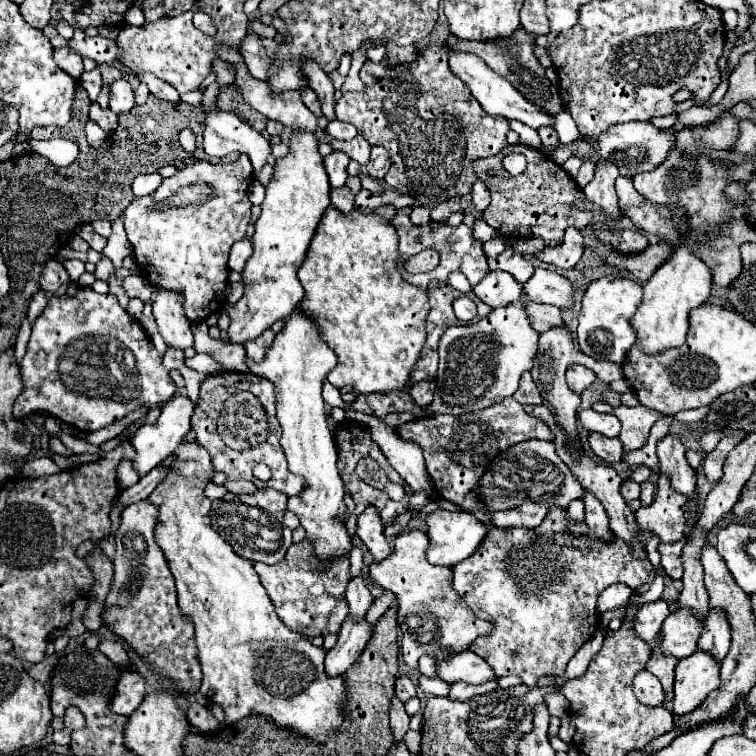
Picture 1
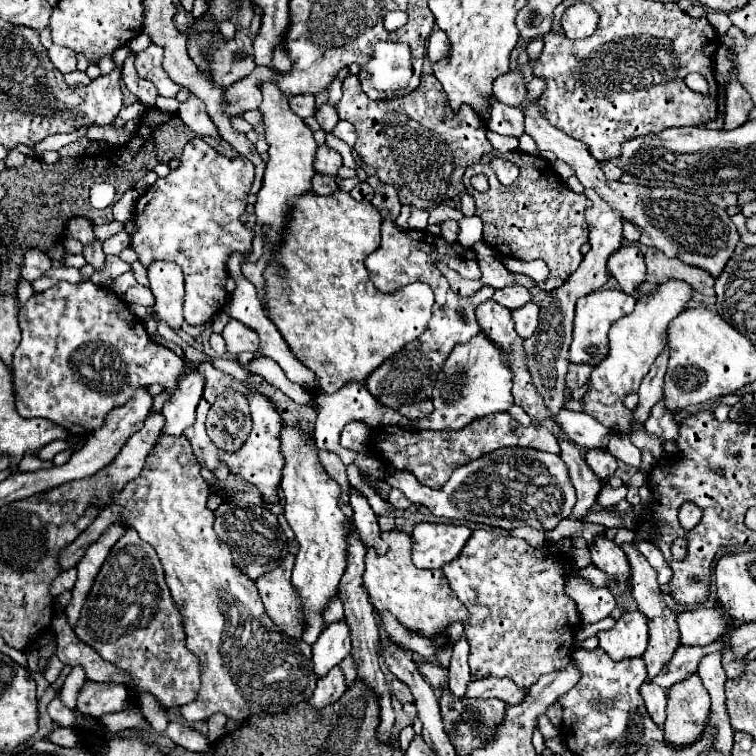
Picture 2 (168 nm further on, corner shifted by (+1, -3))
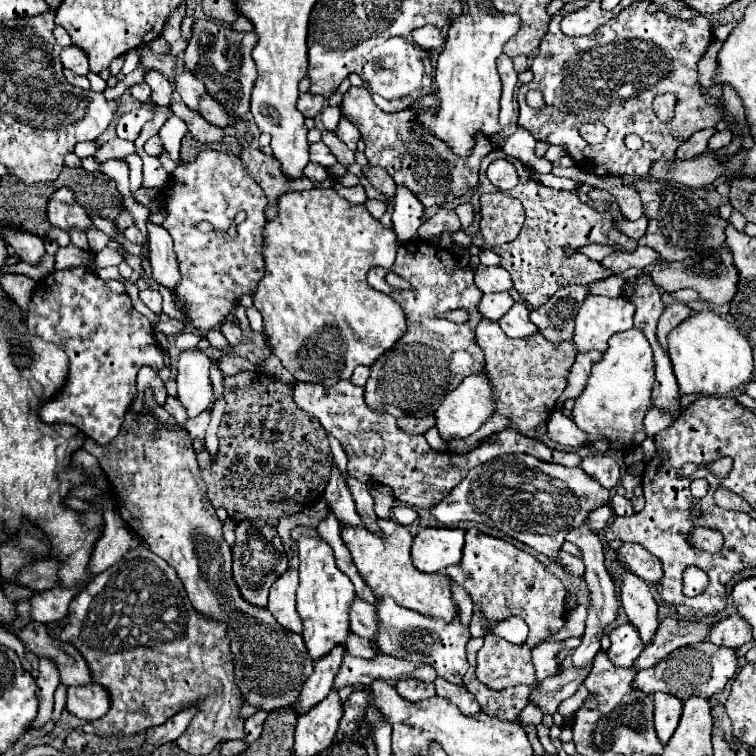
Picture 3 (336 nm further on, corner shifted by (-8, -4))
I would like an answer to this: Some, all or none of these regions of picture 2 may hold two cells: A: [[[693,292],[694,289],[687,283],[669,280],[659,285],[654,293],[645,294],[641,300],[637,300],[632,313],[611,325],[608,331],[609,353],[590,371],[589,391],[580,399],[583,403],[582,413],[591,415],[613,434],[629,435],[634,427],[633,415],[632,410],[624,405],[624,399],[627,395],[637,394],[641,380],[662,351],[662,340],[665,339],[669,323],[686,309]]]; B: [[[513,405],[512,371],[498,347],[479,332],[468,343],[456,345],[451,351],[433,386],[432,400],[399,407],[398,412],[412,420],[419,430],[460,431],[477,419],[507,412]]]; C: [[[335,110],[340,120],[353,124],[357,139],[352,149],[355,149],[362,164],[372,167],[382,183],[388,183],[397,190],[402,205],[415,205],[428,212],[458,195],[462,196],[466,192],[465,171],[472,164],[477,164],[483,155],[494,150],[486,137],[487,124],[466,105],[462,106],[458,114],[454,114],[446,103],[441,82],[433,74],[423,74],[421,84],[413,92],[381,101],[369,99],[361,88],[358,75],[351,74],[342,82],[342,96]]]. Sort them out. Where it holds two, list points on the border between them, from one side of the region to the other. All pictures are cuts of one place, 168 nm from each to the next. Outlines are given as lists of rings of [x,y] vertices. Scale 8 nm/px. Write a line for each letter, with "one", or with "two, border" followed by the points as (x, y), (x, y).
A: one
B: two, border (432, 400), (432, 410), (426, 416), (416, 418), (413, 421)
C: one

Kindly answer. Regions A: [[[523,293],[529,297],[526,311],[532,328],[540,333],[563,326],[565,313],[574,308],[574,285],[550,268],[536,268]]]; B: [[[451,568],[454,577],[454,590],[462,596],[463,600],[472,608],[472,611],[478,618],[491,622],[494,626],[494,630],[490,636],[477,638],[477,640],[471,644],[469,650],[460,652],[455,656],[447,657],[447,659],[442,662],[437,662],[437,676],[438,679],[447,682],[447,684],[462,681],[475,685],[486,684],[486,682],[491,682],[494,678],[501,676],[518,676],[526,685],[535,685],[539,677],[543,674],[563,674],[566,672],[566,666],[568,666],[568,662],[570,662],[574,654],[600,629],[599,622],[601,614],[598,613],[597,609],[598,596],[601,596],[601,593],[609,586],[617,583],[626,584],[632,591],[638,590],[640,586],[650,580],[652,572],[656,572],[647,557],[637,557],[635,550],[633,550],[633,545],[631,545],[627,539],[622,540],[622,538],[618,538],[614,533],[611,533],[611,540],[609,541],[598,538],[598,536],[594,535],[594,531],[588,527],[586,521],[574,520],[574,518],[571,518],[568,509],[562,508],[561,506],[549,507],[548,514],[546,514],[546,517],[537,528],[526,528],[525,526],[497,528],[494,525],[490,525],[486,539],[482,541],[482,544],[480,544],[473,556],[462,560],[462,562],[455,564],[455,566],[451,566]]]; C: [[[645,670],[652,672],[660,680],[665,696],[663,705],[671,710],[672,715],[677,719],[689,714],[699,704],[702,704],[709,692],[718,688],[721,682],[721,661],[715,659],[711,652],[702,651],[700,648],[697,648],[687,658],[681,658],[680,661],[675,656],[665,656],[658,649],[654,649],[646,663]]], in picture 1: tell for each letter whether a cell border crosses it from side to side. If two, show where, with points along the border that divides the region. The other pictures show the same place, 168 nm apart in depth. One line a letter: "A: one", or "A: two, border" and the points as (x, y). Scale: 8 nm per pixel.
A: two, border (530, 302), (550, 303), (556, 305), (564, 313)
B: two, border (469, 650), (471, 649), (479, 655), (497, 677)
C: two, border (679, 661), (674, 669), (673, 698), (670, 703), (670, 709)

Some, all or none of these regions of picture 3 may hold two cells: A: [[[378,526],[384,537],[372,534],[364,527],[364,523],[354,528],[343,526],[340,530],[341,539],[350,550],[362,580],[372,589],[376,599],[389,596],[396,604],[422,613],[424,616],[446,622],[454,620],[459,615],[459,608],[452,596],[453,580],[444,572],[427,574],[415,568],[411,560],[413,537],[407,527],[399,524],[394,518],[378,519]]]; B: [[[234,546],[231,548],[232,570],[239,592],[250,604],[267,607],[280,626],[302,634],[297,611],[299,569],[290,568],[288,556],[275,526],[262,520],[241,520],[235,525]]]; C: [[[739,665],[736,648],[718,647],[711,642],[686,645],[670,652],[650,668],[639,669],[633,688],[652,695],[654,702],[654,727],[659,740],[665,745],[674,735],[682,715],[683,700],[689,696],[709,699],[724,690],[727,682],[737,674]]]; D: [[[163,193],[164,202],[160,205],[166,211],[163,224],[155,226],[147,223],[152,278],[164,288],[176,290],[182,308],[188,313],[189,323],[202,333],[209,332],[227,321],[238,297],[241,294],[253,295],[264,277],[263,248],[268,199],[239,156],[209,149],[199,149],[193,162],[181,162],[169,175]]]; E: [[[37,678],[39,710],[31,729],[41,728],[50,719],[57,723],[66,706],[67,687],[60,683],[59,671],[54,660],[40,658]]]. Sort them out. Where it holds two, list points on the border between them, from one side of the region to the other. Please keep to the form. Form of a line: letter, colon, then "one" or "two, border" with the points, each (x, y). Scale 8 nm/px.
A: one
B: two, border (289, 567), (271, 584), (268, 590), (267, 606)
C: two, border (652, 695), (656, 691), (661, 691), (672, 693), (682, 700)
D: two, border (160, 225), (172, 240), (173, 252), (181, 275), (176, 289)
E: two, border (59, 682), (54, 691), (51, 718)

